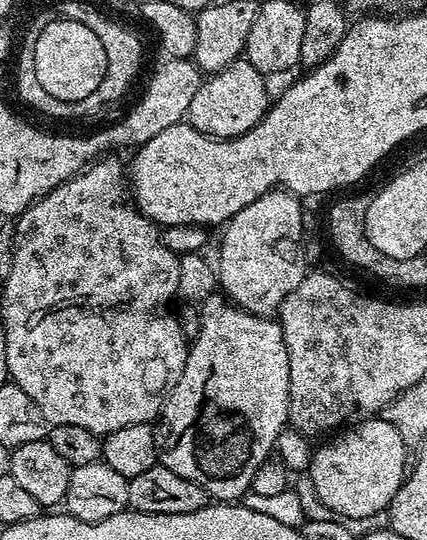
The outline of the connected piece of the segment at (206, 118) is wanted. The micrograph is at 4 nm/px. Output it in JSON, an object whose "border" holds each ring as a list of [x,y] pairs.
{"border":[[[245,58],[232,61],[224,70],[207,75],[200,90],[192,97],[186,120],[200,134],[211,140],[234,140],[257,126],[272,103],[272,92],[266,89],[267,77]]]}

